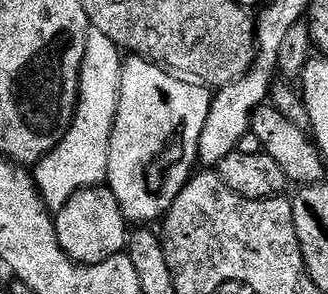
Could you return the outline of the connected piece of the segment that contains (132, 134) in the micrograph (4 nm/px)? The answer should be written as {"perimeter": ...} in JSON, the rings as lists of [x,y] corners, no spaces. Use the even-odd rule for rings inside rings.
{"perimeter":[[[124,60],[119,110],[115,116],[111,136],[111,158],[107,181],[111,194],[117,199],[128,222],[158,222],[161,215],[166,214],[168,205],[175,202],[175,197],[182,191],[184,184],[191,180],[193,176],[191,164],[193,166],[196,164],[199,155],[199,133],[205,127],[208,104],[209,93],[204,86],[185,83],[184,78],[169,75],[167,70],[160,69],[152,61]]]}

